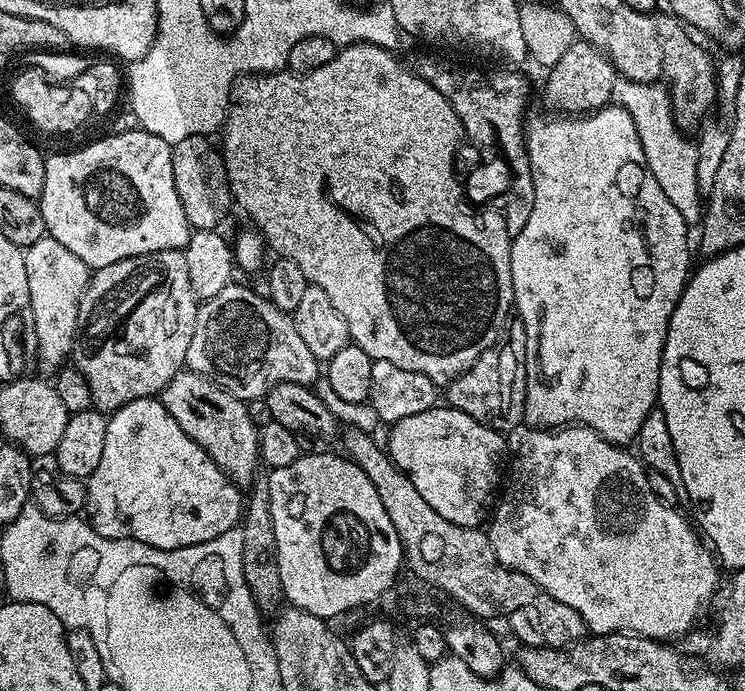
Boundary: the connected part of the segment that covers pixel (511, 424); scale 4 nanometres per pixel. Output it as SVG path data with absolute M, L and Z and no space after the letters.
M501 343L499 346L493 346L483 352L458 378L454 378L446 385L448 392L447 407L457 408L463 414L477 419L498 433L508 434L511 428L516 428L524 420L523 407L508 408L511 406L512 387L517 387L518 373L522 368L522 360L510 345Z

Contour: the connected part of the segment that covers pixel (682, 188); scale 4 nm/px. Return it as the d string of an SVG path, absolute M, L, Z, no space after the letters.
M617 75L612 91L612 104L624 108L630 118L634 118L634 130L638 134L638 142L642 142L642 154L646 154L646 166L650 174L662 186L666 198L678 209L678 214L690 226L701 223L705 201L702 189L698 186L698 150L696 140L687 140L685 129L676 123L676 113L672 110L672 96L665 85L634 82Z

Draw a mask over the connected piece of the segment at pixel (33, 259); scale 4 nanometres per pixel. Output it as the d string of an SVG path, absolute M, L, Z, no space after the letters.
M47 234L34 246L24 249L26 282L30 286L30 308L34 310L36 356L48 368L56 368L71 357L77 338L78 310L82 294L88 289L90 269L78 254L70 254L62 242Z

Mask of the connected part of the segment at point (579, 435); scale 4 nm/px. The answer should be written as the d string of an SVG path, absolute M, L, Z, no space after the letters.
M561 426L555 430L528 431L532 432L526 433L524 441L516 448L516 461L512 464L512 481L505 486L504 497L501 498L500 505L495 505L486 524L488 547L495 554L496 561L509 568L511 572L526 574L526 578L538 582L538 586L542 586L546 594L558 598L558 602L566 602L566 606L570 606L573 610L578 610L578 614L582 614L584 619L585 629L597 636L609 636L612 632L627 632L634 636L648 636L651 640L664 642L672 638L668 636L683 637L693 631L697 627L696 619L711 606L712 599L716 596L721 569L718 567L717 557L698 535L697 529L691 523L688 525L684 521L683 514L672 509L671 503L656 496L648 480L645 465L627 447L612 444L594 430L583 426Z

